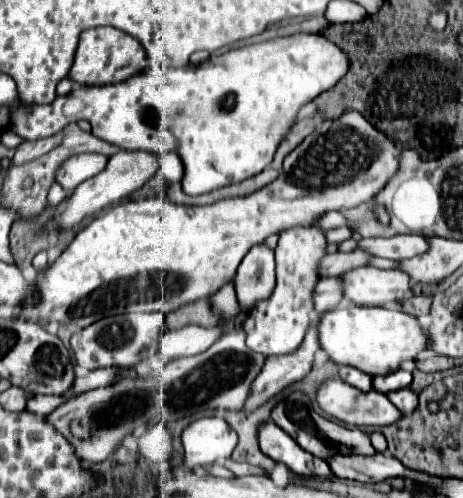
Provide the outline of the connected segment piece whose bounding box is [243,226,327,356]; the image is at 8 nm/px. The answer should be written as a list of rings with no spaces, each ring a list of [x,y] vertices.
[[[295,226],[287,228],[279,234],[279,244],[275,248],[275,260],[277,260],[277,284],[267,300],[259,300],[251,312],[247,312],[247,318],[243,322],[243,330],[247,334],[247,348],[253,352],[259,352],[263,356],[281,356],[291,354],[299,350],[299,344],[303,342],[307,328],[311,324],[311,312],[313,312],[313,288],[319,280],[317,276],[317,264],[319,258],[325,254],[325,236],[321,228],[315,226]]]

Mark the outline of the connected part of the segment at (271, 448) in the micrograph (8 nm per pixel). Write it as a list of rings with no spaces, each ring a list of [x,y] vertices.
[[[271,420],[259,428],[259,446],[269,458],[285,464],[303,478],[327,478],[333,474],[325,460],[315,460],[315,456],[303,452],[303,448]]]

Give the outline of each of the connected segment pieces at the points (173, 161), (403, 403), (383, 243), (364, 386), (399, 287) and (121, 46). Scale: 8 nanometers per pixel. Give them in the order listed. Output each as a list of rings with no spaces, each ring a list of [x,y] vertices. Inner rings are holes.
[[[159,152],[155,154],[159,160],[159,170],[157,176],[165,178],[167,182],[179,182],[183,178],[183,164],[175,152]]]
[[[411,388],[395,390],[395,392],[387,394],[387,398],[401,410],[401,414],[411,414],[417,406],[417,394]]]
[[[389,236],[389,238],[361,238],[357,250],[365,250],[371,256],[381,256],[389,260],[403,260],[423,254],[427,250],[425,236]]]
[[[341,366],[341,372],[339,372],[339,374],[341,374],[341,378],[343,378],[347,384],[351,384],[351,386],[363,390],[363,392],[373,390],[373,384],[371,384],[373,378],[371,378],[369,374],[365,374],[365,372],[353,368],[353,366]]]
[[[373,266],[353,268],[351,272],[345,272],[341,276],[343,280],[343,296],[359,306],[399,306],[403,296],[411,292],[413,282],[411,278],[401,270],[379,270]]]
[[[111,26],[85,30],[79,38],[79,46],[75,52],[73,68],[69,70],[69,78],[73,78],[79,84],[113,84],[145,70],[149,66],[149,58],[143,46],[135,38],[121,38],[121,36],[131,36],[131,34]]]

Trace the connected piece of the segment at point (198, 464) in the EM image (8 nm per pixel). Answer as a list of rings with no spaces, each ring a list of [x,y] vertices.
[[[215,416],[191,422],[181,438],[185,450],[183,466],[191,470],[205,470],[215,460],[229,458],[237,444],[237,434],[225,420]]]

